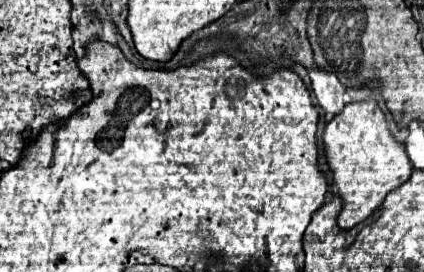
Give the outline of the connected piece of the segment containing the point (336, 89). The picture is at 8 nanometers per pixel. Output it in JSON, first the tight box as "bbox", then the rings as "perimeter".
{"bbox":[309,69,345,113],"perimeter":[[[311,69],[309,73],[311,77],[311,89],[319,101],[319,105],[323,107],[325,113],[341,113],[345,103],[343,103],[343,93],[345,93],[345,87],[339,83],[337,75],[333,73],[325,73],[321,69]]]}

